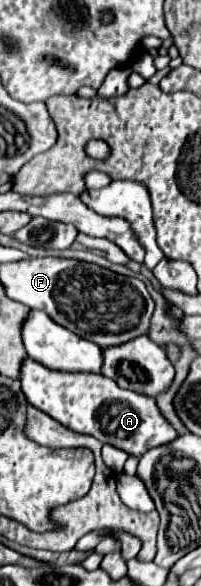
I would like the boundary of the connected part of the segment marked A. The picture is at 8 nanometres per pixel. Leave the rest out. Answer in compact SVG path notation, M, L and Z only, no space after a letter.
M25 358L21 368L21 390L27 400L79 434L89 434L103 444L115 446L129 456L143 456L155 446L165 446L179 434L171 422L161 414L155 398L119 388L111 378L87 372L55 372Z

